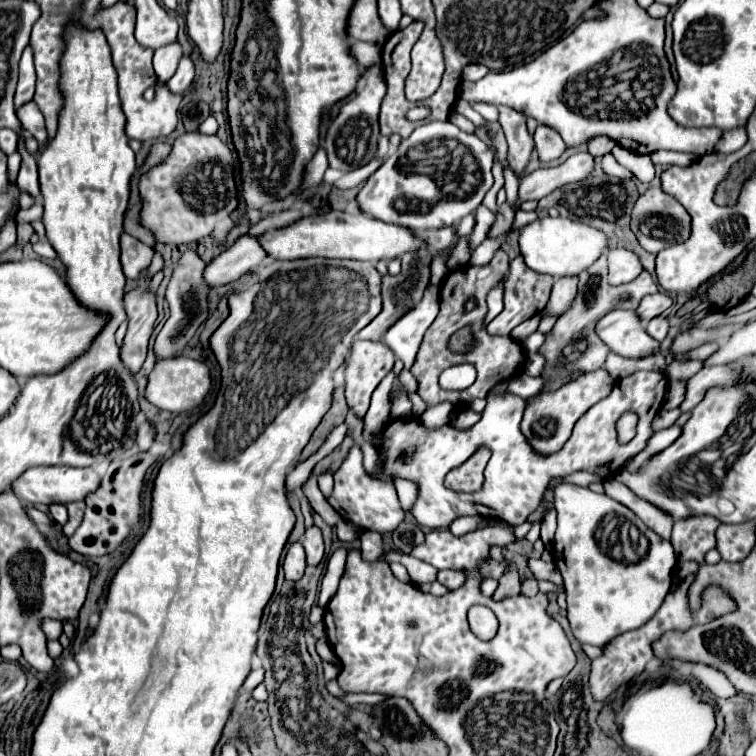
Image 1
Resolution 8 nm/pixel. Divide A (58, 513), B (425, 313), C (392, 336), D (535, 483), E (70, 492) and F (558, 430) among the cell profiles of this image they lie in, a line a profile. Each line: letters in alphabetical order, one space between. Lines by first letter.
A
B C
D
E
F

